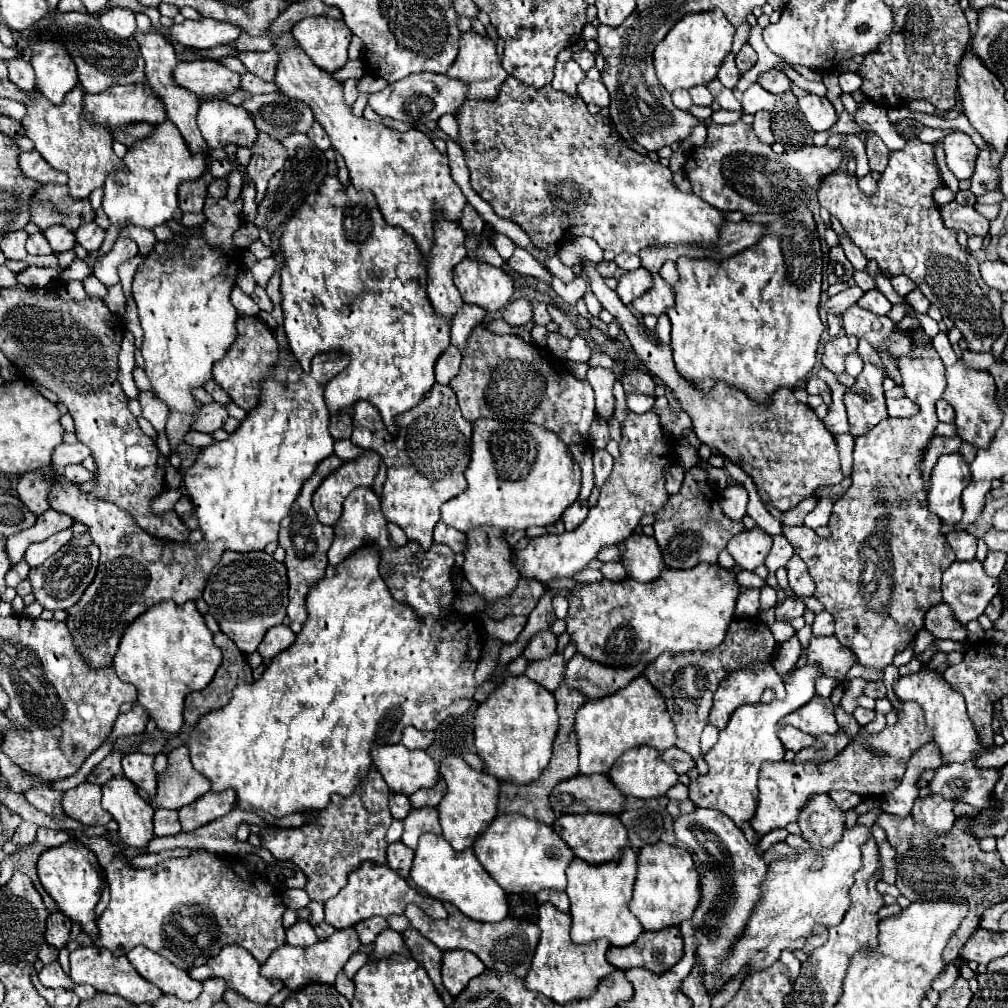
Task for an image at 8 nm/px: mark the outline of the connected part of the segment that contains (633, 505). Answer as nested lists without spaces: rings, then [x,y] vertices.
[[[629,411],[623,423],[623,439],[619,443],[621,457],[615,459],[611,477],[601,487],[597,505],[589,509],[587,519],[575,531],[561,535],[533,537],[525,549],[515,551],[511,559],[513,565],[519,569],[519,573],[523,577],[537,579],[543,585],[547,585],[553,579],[573,577],[575,573],[587,569],[587,565],[593,559],[597,559],[597,553],[603,547],[625,541],[635,531],[643,515],[657,513],[669,499],[665,491],[663,467],[675,461],[671,455],[667,455],[675,453],[675,443],[671,437],[665,435],[667,433],[661,429],[659,415],[655,411],[647,411],[643,415],[635,415]]]

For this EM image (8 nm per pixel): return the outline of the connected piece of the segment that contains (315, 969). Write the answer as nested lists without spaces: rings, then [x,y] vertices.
[[[339,929],[329,939],[319,941],[311,947],[293,947],[293,945],[281,945],[271,953],[271,957],[261,965],[261,975],[267,979],[279,979],[285,983],[287,989],[299,991],[311,983],[327,983],[333,985],[335,977],[347,963],[347,959],[359,949],[359,939],[355,929]]]

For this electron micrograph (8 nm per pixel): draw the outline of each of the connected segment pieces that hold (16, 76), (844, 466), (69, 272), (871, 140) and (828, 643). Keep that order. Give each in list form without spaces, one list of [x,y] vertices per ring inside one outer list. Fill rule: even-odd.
[[[15,57],[15,59],[7,61],[7,67],[9,67],[9,79],[17,87],[21,87],[25,91],[31,91],[35,87],[35,73],[33,73],[31,63],[27,63],[21,57]]]
[[[843,433],[837,439],[837,447],[839,447],[839,457],[841,457],[841,471],[845,477],[851,475],[851,463],[853,463],[853,441],[855,437],[851,433]]]
[[[75,259],[65,271],[61,271],[61,279],[65,281],[65,283],[69,283],[69,281],[73,281],[73,279],[85,279],[87,275],[91,275],[91,269],[85,265],[85,261],[81,261],[81,259]]]
[[[865,131],[867,135],[867,157],[869,157],[869,167],[871,171],[877,171],[877,173],[883,173],[885,167],[887,167],[887,159],[889,159],[889,149],[885,147],[885,143],[875,137],[875,131]]]
[[[835,635],[829,637],[811,637],[807,645],[807,661],[809,663],[819,663],[823,669],[823,675],[833,677],[837,681],[843,681],[851,665],[857,661],[851,649],[841,645]]]

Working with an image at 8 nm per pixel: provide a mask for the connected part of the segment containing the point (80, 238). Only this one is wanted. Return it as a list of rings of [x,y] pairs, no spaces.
[[[83,223],[75,231],[75,237],[77,237],[77,243],[87,251],[97,251],[105,239],[105,231],[97,223]]]

